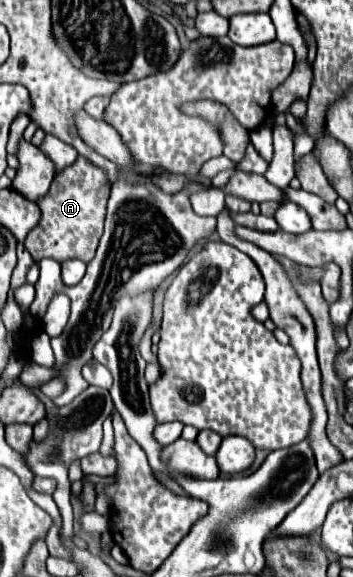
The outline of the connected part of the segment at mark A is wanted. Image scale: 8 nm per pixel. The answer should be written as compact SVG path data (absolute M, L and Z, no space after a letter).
M77 156L71 166L63 168L55 176L49 192L37 198L37 206L41 208L41 220L25 238L25 248L29 250L33 260L83 260L85 264L93 260L99 238L103 234L109 192L111 184L107 172L99 170L95 164L89 164L85 156Z

